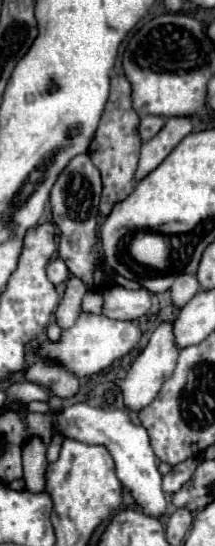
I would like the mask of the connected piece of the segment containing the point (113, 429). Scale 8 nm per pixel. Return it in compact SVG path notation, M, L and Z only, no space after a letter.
M75 403L71 407L55 409L57 411L57 429L69 437L69 439L79 439L83 443L91 445L105 445L109 453L115 459L117 467L117 477L119 481L129 487L131 495L135 501L143 507L147 515L159 517L165 513L165 495L161 489L161 473L157 469L155 453L151 449L149 435L145 433L145 427L135 425L129 419L127 409L117 409L117 407L91 407L87 403Z

